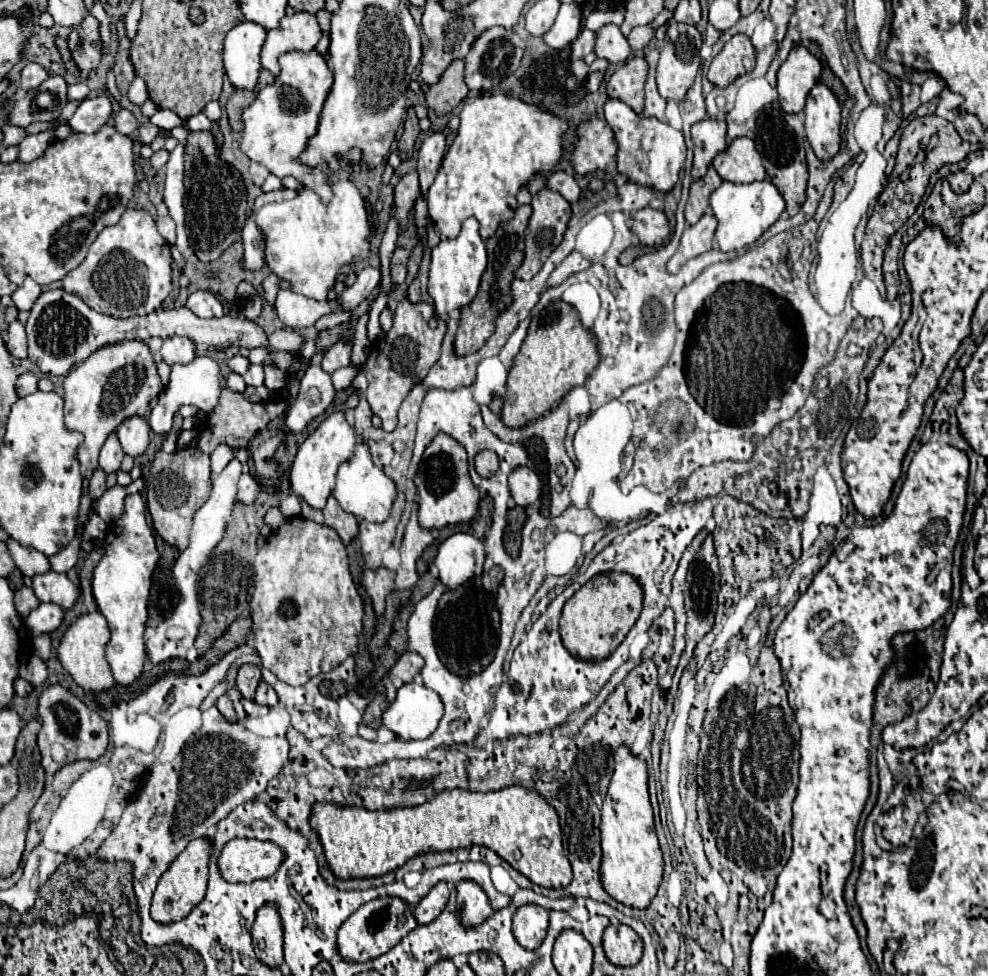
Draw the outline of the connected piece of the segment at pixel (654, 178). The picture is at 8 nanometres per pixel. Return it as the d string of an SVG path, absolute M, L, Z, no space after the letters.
M610 98L604 104L604 114L606 122L610 124L618 140L618 154L616 154L618 174L624 174L630 182L650 184L662 192L670 192L674 184L680 180L680 170L686 158L686 144L682 132L666 122L636 114L622 100L614 98Z

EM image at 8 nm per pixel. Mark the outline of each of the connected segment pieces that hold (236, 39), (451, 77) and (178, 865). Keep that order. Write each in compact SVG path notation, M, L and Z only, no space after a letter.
M250 20L234 26L224 38L226 74L234 88L254 90L260 72L260 50L266 40L266 28Z
M454 60L446 72L440 76L438 84L426 88L426 104L438 116L452 112L468 96L468 86L464 82L464 62Z
M198 838L190 840L190 844L176 856L176 860L170 864L170 868L162 874L158 880L154 898L152 898L152 918L168 924L182 920L184 916L190 914L190 910L200 904L200 900L206 894L206 882L208 882L208 862L210 862L210 840L208 838Z

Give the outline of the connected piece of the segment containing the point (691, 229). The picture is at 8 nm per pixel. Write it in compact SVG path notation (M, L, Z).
M706 210L704 216L696 224L692 224L684 230L680 246L668 262L668 272L674 274L690 258L694 258L706 250L712 250L714 248L714 232L716 232L716 216L710 210Z

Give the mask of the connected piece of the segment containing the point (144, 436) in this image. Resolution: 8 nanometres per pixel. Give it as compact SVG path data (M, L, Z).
M130 416L130 420L124 420L118 426L118 438L124 448L124 454L130 456L144 454L144 450L148 448L148 434L150 426L148 420L144 420L142 416Z

